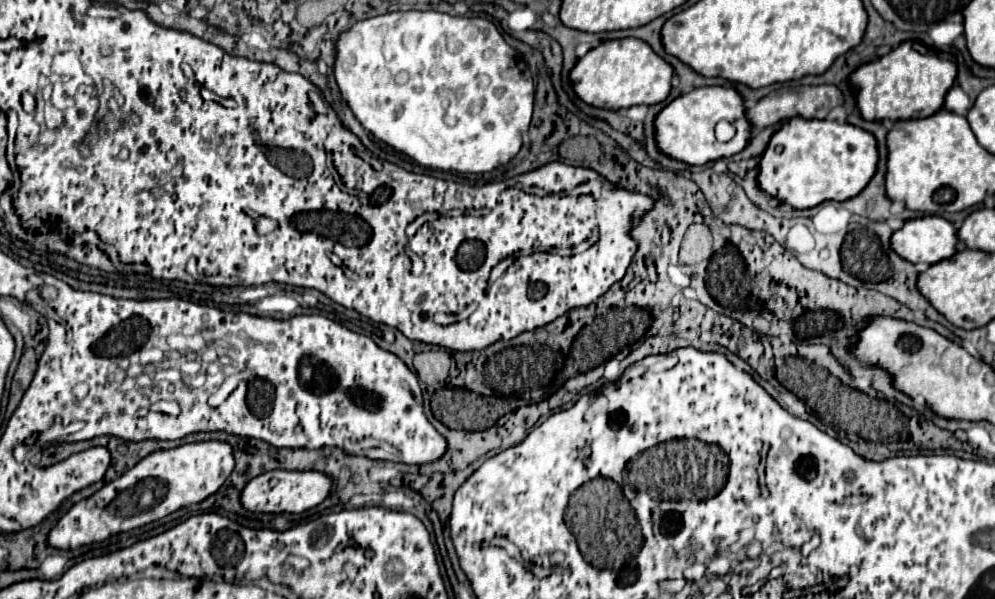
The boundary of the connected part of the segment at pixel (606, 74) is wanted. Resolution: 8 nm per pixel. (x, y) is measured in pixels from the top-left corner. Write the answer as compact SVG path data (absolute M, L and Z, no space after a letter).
M638 38L608 40L578 58L570 70L570 82L574 94L596 108L620 110L636 104L658 104L670 94L672 66L664 62L646 42Z

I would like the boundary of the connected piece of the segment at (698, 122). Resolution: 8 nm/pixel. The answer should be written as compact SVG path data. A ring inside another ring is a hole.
M722 86L694 88L692 92L674 98L668 106L660 110L660 114L654 120L654 138L662 154L692 166L704 166L712 160L734 156L750 140L750 122L744 116L742 96L734 88ZM720 120L728 120L736 128L736 136L730 142L718 142L714 136L714 126Z

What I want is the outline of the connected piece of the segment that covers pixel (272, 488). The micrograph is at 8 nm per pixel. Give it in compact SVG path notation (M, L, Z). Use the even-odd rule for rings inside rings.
M306 470L306 472L266 472L260 478L254 478L246 484L242 490L242 504L244 508L252 512L304 512L308 508L318 506L324 498L330 494L330 476L316 472L316 470Z

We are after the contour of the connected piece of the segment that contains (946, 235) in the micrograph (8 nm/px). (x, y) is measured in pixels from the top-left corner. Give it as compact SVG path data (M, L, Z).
M922 216L906 220L900 230L890 238L892 250L916 264L936 264L944 258L950 258L956 252L956 230L954 226L940 216Z

